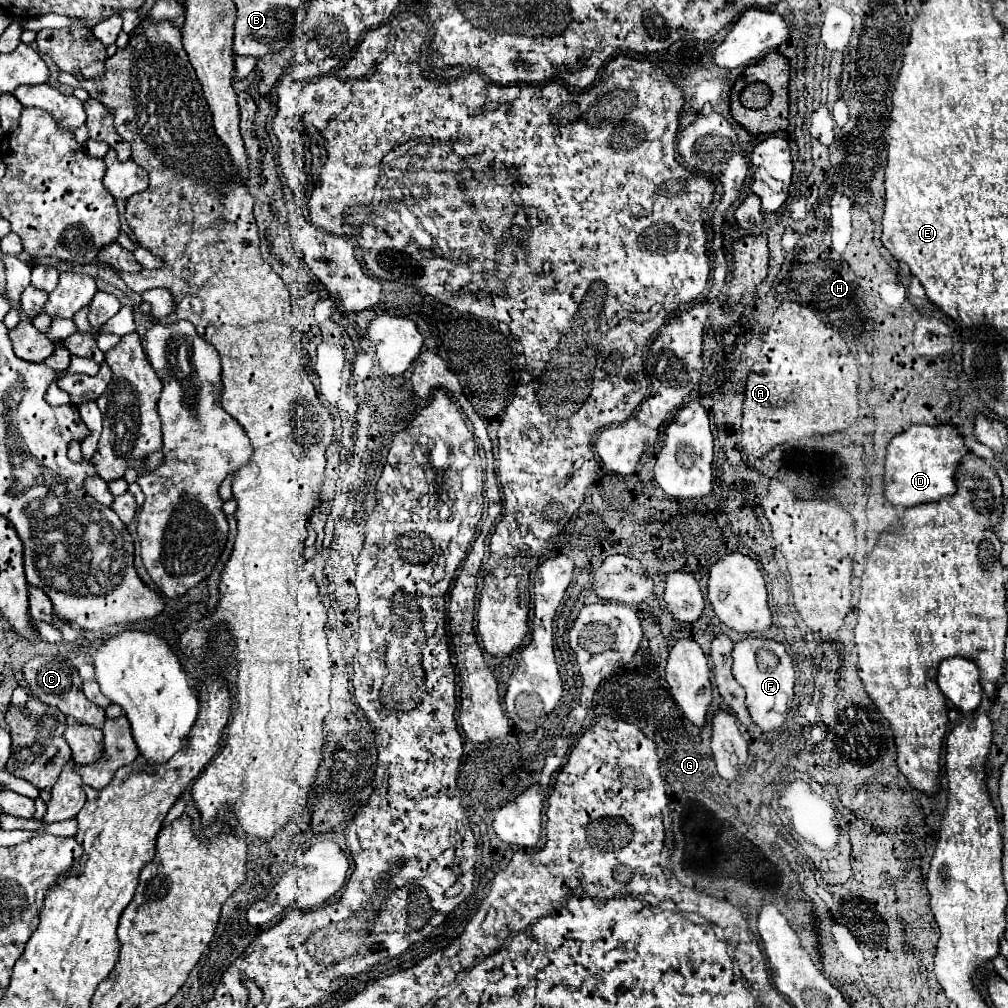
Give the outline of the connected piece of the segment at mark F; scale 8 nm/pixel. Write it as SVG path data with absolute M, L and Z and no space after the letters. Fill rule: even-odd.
M747 637L733 647L733 677L747 693L747 707L753 723L757 723L763 731L779 729L787 717L789 703L793 701L793 683L795 671L791 657L785 647L767 637Z

